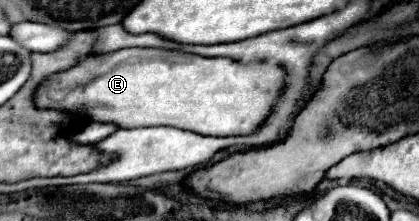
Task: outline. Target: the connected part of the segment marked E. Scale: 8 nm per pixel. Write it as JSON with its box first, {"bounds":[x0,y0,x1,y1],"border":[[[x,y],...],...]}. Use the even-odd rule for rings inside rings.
{"bounds":[36,48,288,136],"border":[[[128,48],[102,56],[90,56],[88,60],[82,60],[82,64],[76,64],[76,68],[50,76],[38,88],[36,106],[86,112],[92,120],[114,122],[118,128],[174,126],[208,136],[244,136],[256,132],[266,122],[266,116],[274,110],[278,92],[282,92],[282,80],[288,82],[288,72],[274,68],[274,64],[266,64],[266,60],[236,62],[230,58],[206,58],[166,48]]]}

